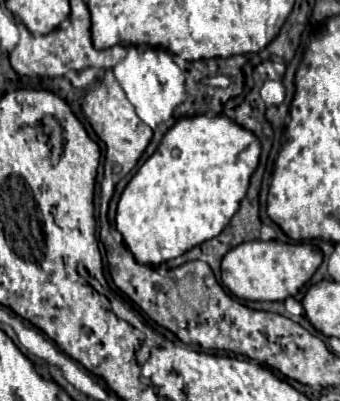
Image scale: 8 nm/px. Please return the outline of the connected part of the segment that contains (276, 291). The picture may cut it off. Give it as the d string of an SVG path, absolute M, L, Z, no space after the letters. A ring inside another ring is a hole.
M252 240L238 244L222 258L222 282L242 300L286 300L294 296L322 264L322 252L314 244L284 244Z

